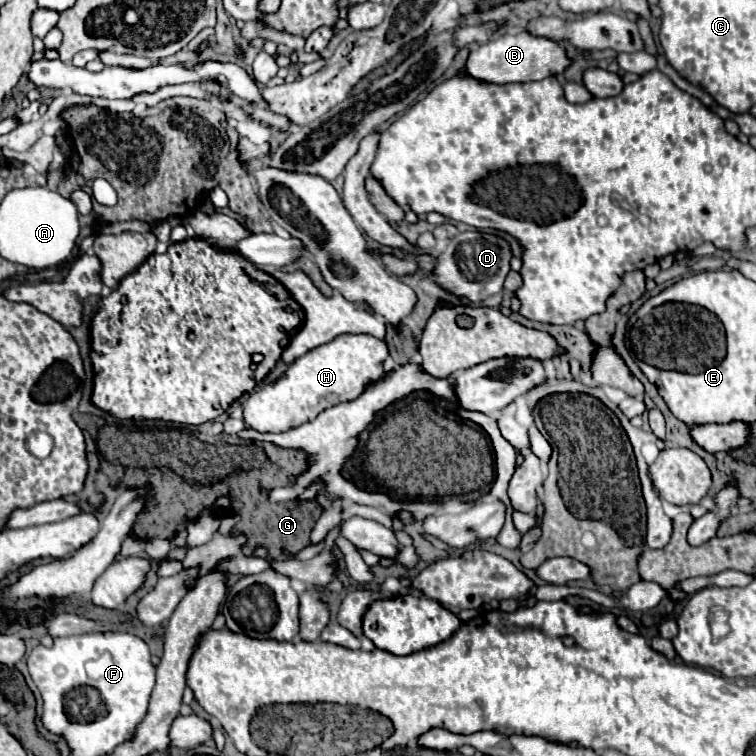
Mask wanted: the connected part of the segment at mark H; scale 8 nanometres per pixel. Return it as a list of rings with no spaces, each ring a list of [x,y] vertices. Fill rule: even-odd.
[[[339,335],[333,341],[319,345],[295,359],[289,369],[263,389],[249,395],[243,407],[243,419],[249,429],[255,431],[291,431],[303,423],[313,421],[323,409],[333,407],[343,401],[357,399],[369,385],[379,381],[383,371],[383,361],[387,359],[385,341],[371,335]]]

